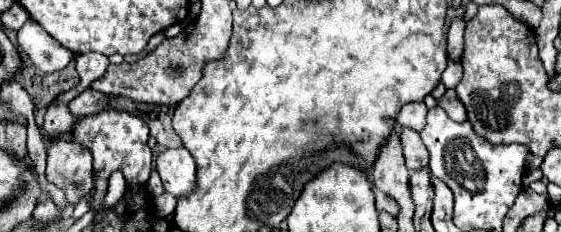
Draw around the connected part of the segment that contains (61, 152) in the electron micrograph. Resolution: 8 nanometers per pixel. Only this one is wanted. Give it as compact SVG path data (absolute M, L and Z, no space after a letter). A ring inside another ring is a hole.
M53 137L47 145L47 179L61 187L67 201L77 205L93 187L91 151L69 137Z

